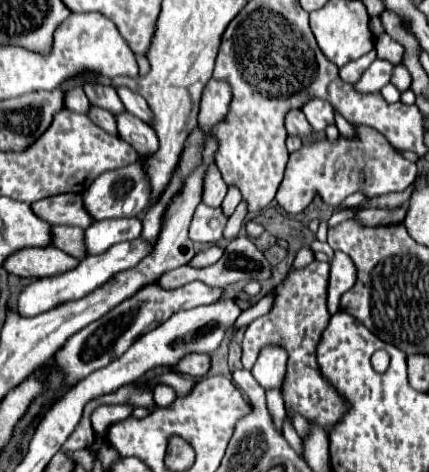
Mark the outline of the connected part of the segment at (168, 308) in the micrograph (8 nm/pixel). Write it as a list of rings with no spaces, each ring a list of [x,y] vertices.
[[[200,281],[188,283],[178,289],[164,289],[158,283],[148,283],[138,293],[134,293],[130,299],[124,299],[124,303],[118,303],[112,311],[108,311],[94,323],[86,325],[78,333],[74,333],[64,343],[64,347],[54,355],[54,359],[60,367],[60,371],[64,373],[66,381],[78,383],[92,371],[102,369],[108,363],[112,363],[118,355],[122,355],[134,343],[134,339],[142,337],[146,331],[152,331],[154,327],[158,327],[160,323],[170,319],[170,315],[184,311],[184,309],[194,309],[198,305],[210,305],[210,303],[218,301],[220,295],[222,295],[222,289],[212,289]]]

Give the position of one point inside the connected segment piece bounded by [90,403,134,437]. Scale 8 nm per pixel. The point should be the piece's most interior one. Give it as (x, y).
(105, 415)

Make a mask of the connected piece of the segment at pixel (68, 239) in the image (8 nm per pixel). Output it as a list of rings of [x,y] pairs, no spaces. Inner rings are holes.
[[[50,227],[50,235],[52,235],[52,241],[50,241],[52,247],[56,247],[76,259],[86,257],[80,227]]]

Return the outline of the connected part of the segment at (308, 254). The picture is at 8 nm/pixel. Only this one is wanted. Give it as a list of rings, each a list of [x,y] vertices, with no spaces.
[[[304,243],[304,245],[300,247],[300,251],[296,253],[294,267],[306,267],[306,265],[308,265],[308,263],[312,263],[312,261],[314,261],[314,253],[312,253],[310,245],[308,245],[308,243]]]

